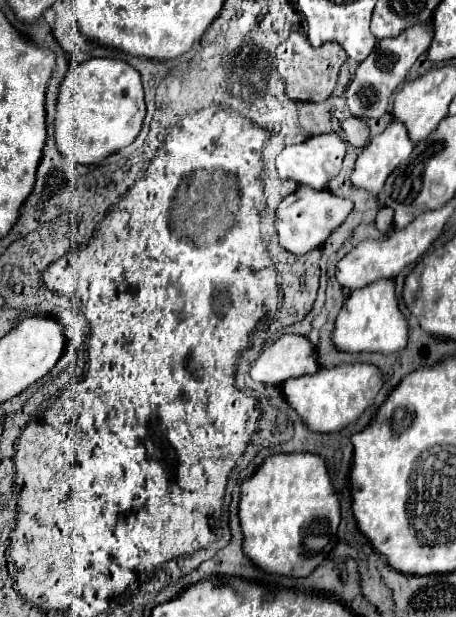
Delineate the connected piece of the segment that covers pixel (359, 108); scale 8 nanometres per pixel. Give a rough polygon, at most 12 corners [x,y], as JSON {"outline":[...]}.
{"outline":[[434,23],[380,39],[346,89],[350,113],[382,117]]}

